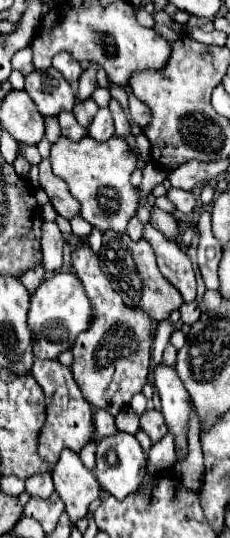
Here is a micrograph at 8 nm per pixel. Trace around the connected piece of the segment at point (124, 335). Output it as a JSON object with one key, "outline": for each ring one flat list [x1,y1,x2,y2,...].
{"outline":[[81,244,77,252,71,254,71,262,75,274,81,276,93,308,93,322,89,330,77,338,71,350,75,358,71,366,73,378,93,408,103,408,117,416,121,410,129,408,131,398,147,384,153,346,151,322,147,314,141,314,139,310,127,308,123,304,119,292,111,288,109,278,103,274,99,256,93,254,87,244]]}

